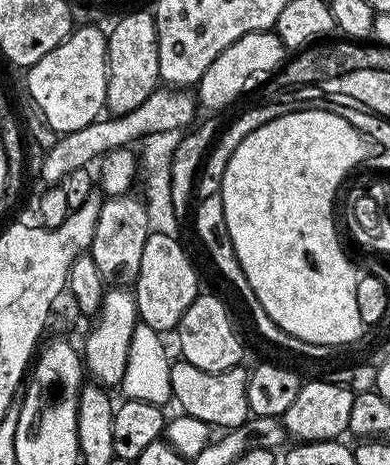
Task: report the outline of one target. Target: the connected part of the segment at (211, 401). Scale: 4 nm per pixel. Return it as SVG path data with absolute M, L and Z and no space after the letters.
M182 360L172 361L171 364L171 396L177 403L179 410L197 420L204 421L212 428L226 428L236 430L245 424L251 409L247 395L248 371L242 365L233 367L225 372L201 372L201 368L193 368L193 364Z

